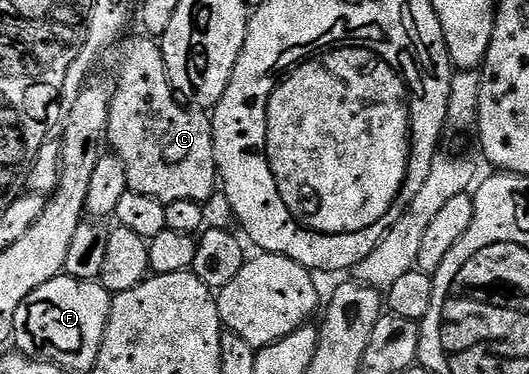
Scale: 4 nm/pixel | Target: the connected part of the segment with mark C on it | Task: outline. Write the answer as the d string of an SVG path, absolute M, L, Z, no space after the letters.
M139 34L135 40L124 40L118 81L112 84L106 140L114 147L113 155L124 162L128 189L148 194L165 205L185 200L204 202L215 192L219 179L211 117L180 103L170 85L162 45L157 39Z

